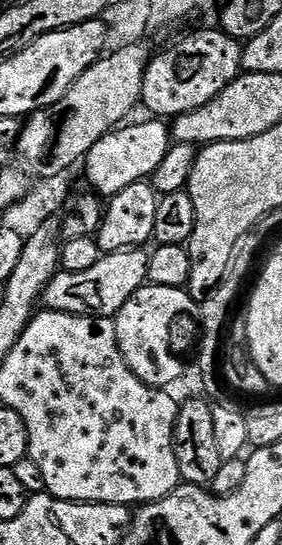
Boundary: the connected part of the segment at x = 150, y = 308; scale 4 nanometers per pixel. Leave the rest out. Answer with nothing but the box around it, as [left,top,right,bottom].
[116,283,201,390]

